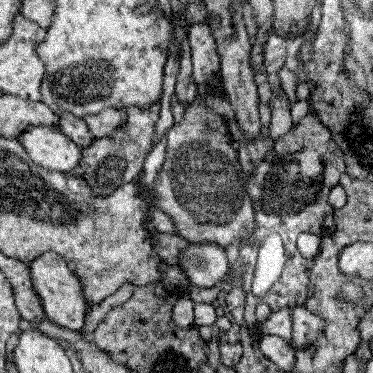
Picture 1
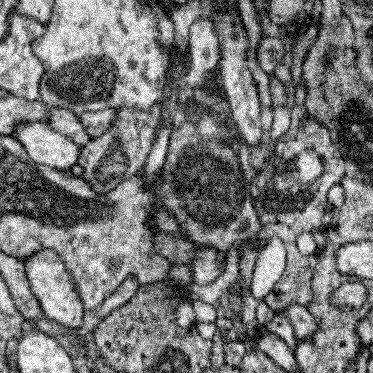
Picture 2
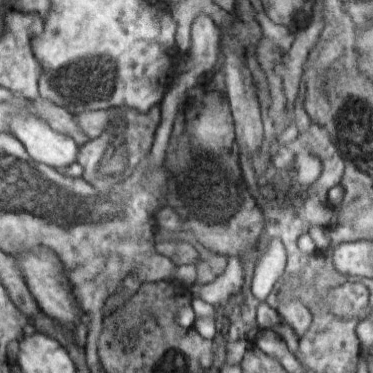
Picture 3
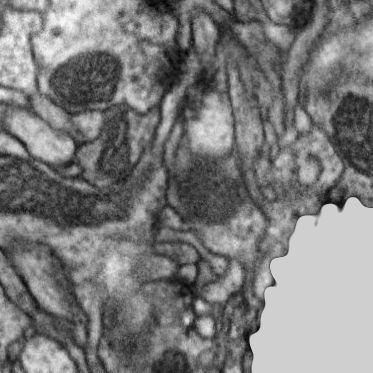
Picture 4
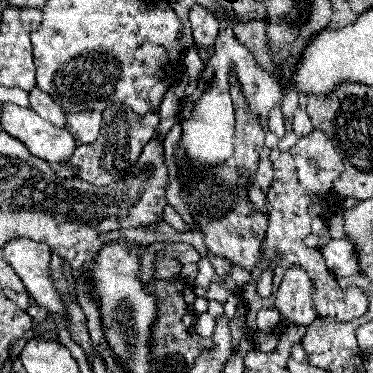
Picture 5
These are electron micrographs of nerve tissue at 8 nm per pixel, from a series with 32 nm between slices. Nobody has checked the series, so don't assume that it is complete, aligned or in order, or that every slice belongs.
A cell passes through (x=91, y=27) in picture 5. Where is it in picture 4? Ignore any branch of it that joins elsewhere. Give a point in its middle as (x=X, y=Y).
(x=104, y=43)

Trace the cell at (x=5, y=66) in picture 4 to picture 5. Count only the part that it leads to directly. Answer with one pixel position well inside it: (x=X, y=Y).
(x=9, y=62)

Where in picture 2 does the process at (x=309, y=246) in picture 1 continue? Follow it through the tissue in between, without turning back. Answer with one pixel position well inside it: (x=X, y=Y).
(x=306, y=244)

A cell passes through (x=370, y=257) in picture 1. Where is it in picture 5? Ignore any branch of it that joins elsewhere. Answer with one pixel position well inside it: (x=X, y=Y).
(x=340, y=257)

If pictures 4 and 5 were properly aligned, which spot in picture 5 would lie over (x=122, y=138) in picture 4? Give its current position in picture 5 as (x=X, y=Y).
(x=122, y=138)

